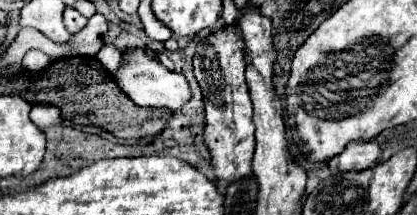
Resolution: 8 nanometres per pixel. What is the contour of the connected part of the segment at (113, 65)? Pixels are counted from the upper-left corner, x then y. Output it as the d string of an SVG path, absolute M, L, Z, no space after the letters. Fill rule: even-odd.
M105 43L105 47L97 53L97 59L103 63L103 67L109 71L109 73L115 73L117 67L119 67L119 57L121 57L121 51L113 45L113 43Z

